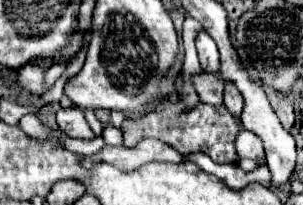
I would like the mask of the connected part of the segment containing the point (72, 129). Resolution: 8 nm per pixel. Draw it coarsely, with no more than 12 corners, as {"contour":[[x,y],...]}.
{"contour":[[78,106],[56,112],[60,130],[70,138],[94,138]]}

